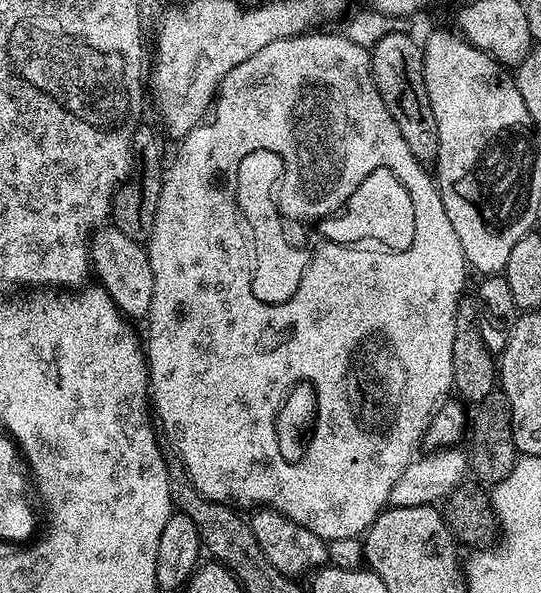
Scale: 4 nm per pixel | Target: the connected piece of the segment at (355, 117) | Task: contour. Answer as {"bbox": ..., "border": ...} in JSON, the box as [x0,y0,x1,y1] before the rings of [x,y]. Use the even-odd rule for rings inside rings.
{"bbox":[147,34,467,542],"border":[[[302,34],[300,36],[288,36],[279,42],[271,42],[271,46],[263,46],[263,50],[258,50],[251,54],[243,62],[233,67],[233,75],[229,80],[222,82],[217,87],[217,95],[214,96],[212,105],[201,123],[196,124],[186,136],[180,137],[177,148],[177,157],[173,160],[169,172],[164,173],[163,179],[159,184],[159,191],[156,193],[157,205],[153,208],[151,215],[152,226],[149,231],[147,241],[147,253],[149,256],[149,266],[151,268],[151,278],[153,279],[153,293],[151,294],[151,306],[147,323],[149,323],[149,344],[147,340],[147,359],[149,361],[149,390],[151,393],[151,408],[159,421],[160,431],[164,439],[173,443],[175,451],[181,455],[179,464],[186,468],[191,482],[197,487],[199,494],[217,503],[240,506],[239,504],[249,504],[254,500],[257,506],[272,508],[275,512],[282,512],[291,522],[299,526],[307,526],[311,534],[319,534],[327,542],[334,540],[352,540],[368,532],[373,521],[381,515],[383,509],[389,504],[391,486],[399,478],[399,474],[415,459],[417,444],[422,443],[425,427],[437,410],[437,405],[450,395],[453,388],[453,347],[455,346],[455,314],[457,304],[461,301],[465,288],[465,272],[467,273],[467,261],[463,250],[459,246],[459,238],[455,238],[455,230],[451,230],[451,222],[443,210],[441,193],[435,183],[434,177],[429,176],[422,164],[414,158],[411,150],[407,150],[407,142],[403,142],[403,134],[399,134],[399,126],[395,126],[395,118],[383,106],[383,98],[379,98],[379,90],[373,81],[373,61],[370,49],[356,45],[355,42],[348,40],[346,35],[339,36],[313,36],[314,34]],[[299,388],[309,388],[311,396],[315,396],[315,403],[311,405],[311,410],[307,414],[313,414],[313,418],[307,418],[309,441],[305,444],[305,449],[301,452],[298,460],[289,460],[286,454],[279,454],[279,450],[287,450],[286,437],[281,436],[281,416]]]}

